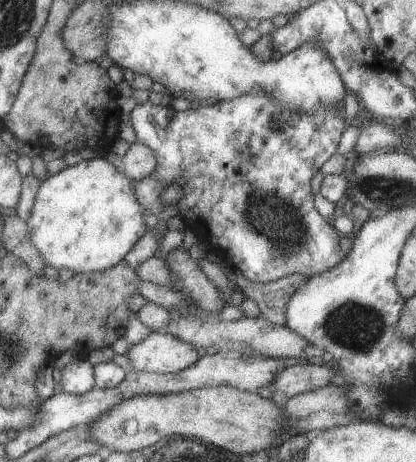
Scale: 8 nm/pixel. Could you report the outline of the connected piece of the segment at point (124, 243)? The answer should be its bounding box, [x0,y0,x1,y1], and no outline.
[32,157,146,272]

